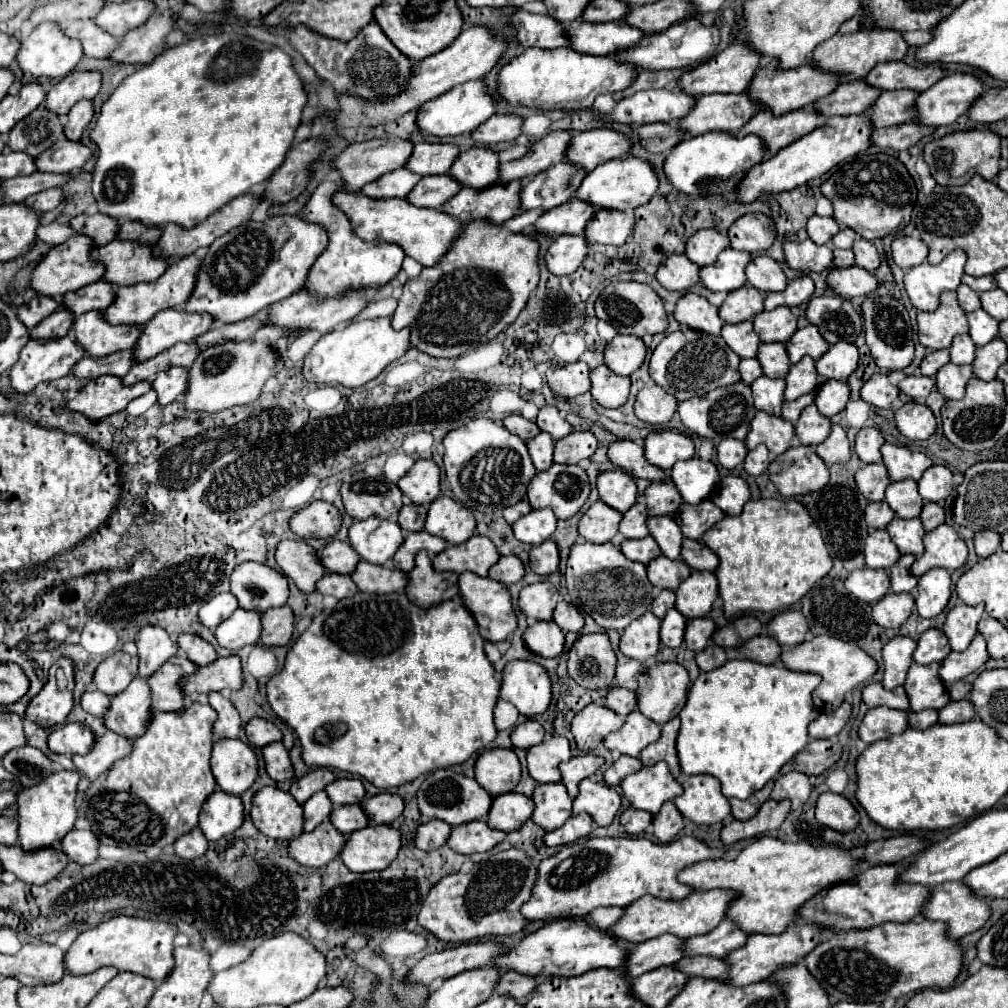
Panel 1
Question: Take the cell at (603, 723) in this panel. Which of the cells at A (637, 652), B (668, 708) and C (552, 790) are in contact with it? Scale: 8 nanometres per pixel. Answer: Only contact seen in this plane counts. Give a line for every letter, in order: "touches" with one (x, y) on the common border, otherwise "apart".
A: apart
B: apart
C: apart

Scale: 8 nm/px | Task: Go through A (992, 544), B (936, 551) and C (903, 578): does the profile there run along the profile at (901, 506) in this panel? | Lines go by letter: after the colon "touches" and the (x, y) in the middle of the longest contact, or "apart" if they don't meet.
A: apart
B: apart
C: apart

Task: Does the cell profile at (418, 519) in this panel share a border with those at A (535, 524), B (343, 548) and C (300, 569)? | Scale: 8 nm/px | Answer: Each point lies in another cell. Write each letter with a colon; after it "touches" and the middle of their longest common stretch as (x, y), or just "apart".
A: apart
B: apart
C: apart

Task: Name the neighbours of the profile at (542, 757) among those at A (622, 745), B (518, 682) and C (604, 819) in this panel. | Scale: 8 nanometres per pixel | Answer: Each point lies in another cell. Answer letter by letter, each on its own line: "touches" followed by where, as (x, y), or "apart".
A: apart
B: apart
C: apart

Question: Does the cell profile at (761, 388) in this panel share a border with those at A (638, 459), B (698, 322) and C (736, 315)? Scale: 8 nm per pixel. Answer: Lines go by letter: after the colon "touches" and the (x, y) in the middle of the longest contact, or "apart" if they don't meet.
A: apart
B: apart
C: apart

